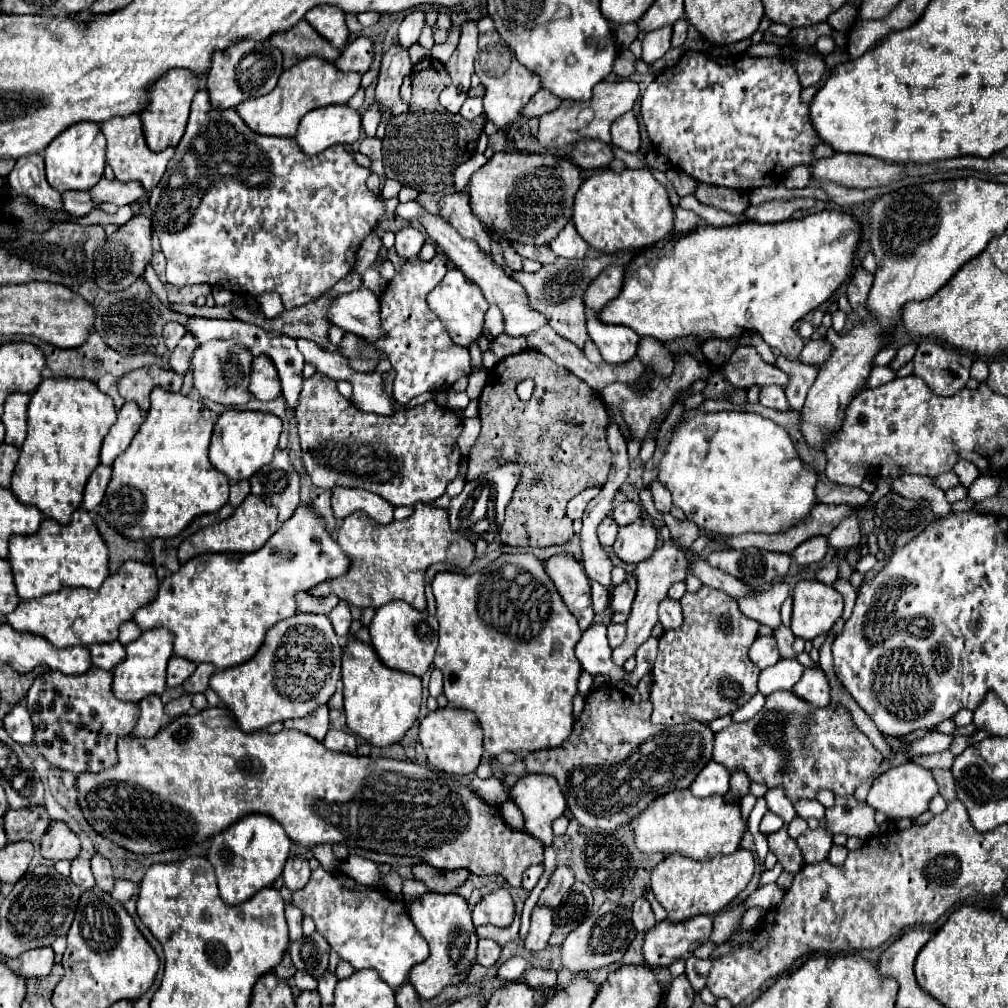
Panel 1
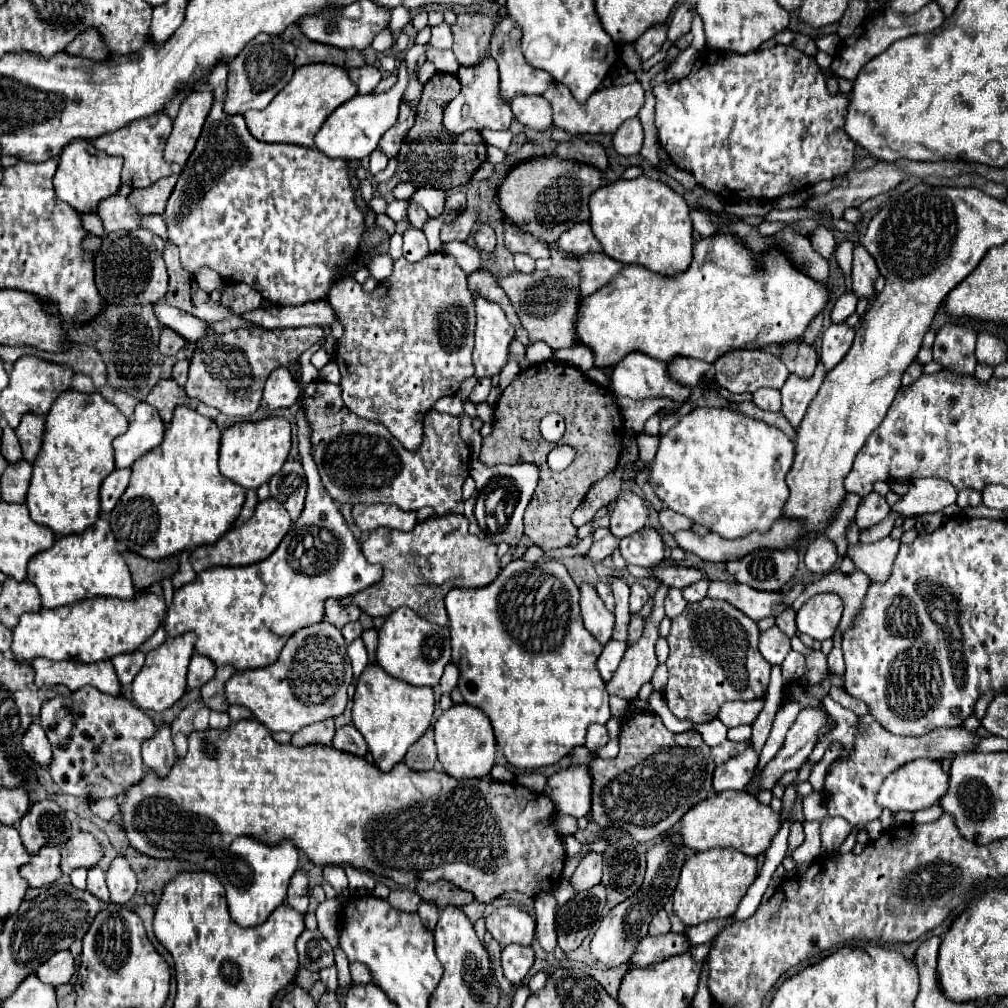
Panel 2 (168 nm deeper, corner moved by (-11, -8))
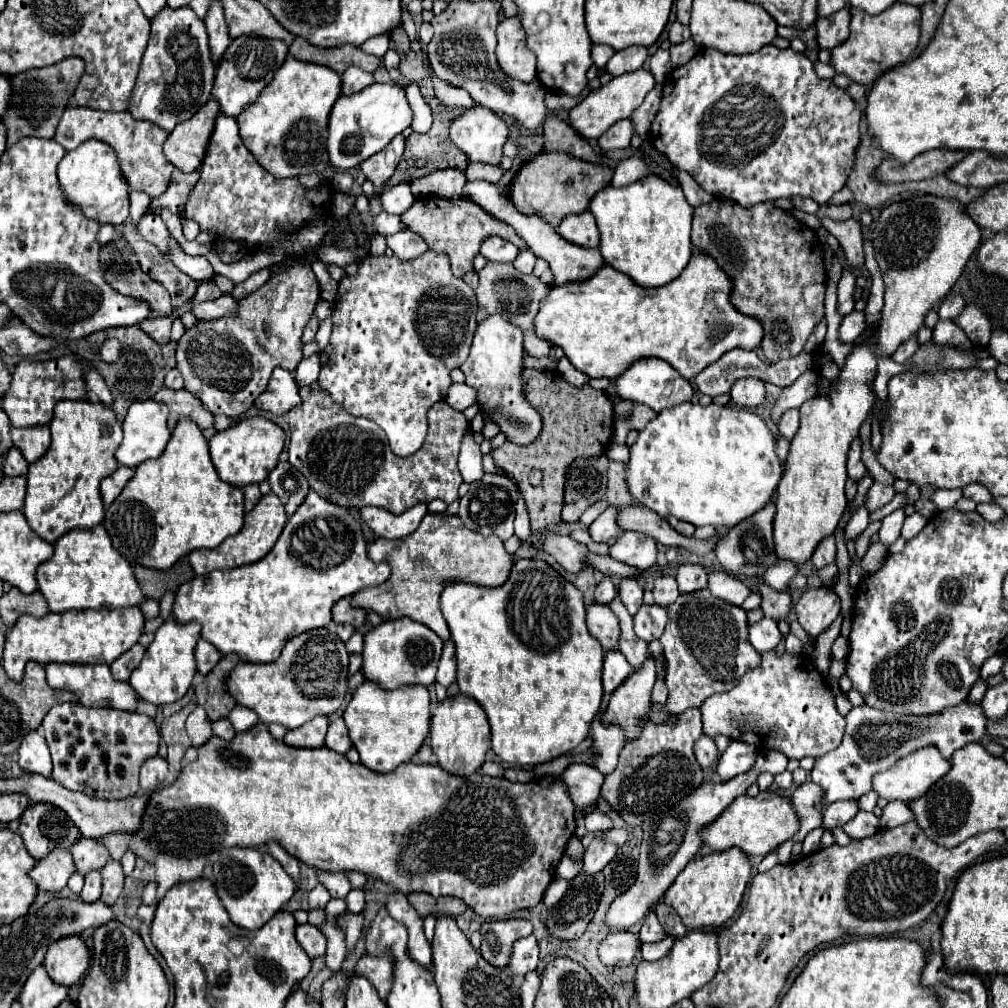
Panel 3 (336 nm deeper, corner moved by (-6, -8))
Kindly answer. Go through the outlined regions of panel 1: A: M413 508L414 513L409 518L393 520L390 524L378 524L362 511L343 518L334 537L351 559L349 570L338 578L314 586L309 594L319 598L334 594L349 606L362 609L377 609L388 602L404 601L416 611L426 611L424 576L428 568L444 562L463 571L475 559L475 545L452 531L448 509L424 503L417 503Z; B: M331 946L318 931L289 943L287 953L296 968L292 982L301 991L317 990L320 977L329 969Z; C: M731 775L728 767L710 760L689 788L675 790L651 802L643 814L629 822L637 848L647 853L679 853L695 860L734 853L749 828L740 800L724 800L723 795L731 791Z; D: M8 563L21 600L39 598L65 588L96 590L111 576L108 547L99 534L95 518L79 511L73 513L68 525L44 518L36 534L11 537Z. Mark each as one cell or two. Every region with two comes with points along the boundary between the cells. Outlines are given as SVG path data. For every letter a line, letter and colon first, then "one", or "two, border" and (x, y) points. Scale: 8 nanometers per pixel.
A: one
B: two, border (296, 971), (306, 970), (318, 981)
C: two, border (689, 788), (698, 797), (704, 797), (712, 793), (722, 795)
D: one

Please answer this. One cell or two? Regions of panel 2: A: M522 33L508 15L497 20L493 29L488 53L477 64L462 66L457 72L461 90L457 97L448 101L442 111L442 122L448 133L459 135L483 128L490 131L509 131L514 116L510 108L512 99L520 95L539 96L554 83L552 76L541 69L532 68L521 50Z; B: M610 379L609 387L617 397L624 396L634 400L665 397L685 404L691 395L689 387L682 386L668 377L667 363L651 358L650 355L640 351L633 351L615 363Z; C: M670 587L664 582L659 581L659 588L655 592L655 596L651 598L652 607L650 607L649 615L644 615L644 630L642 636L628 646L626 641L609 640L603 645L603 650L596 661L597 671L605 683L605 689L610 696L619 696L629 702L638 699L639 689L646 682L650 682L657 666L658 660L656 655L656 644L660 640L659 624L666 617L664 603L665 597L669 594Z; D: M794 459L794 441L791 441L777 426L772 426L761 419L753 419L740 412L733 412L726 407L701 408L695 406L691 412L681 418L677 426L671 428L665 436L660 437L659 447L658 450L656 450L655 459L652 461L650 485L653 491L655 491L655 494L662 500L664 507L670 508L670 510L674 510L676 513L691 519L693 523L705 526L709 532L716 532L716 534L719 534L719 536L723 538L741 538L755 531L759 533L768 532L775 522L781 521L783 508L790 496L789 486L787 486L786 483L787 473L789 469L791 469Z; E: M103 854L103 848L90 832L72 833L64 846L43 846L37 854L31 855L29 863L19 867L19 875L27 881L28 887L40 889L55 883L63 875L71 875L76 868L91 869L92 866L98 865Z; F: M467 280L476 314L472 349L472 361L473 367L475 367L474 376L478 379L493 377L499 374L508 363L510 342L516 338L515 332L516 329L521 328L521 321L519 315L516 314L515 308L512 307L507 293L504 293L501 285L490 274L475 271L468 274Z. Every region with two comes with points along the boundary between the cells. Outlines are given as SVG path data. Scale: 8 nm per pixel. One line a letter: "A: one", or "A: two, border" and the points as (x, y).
A: two, border (487, 53), (496, 61), (499, 76), (499, 98), (509, 105)
B: one
C: two, border (628, 646), (617, 668), (606, 683)
D: one
E: two, border (60, 847), (59, 868), (62, 875)
F: two, border (471, 291), (477, 290), (491, 301), (494, 301), (502, 309), (506, 319), (515, 329)

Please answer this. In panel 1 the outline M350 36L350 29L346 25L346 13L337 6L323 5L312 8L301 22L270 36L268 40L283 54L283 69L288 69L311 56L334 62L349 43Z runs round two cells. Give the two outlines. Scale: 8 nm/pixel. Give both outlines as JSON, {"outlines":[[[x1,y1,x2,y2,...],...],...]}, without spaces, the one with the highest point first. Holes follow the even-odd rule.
{"outlines":[[[316,6,305,14,305,19,332,46,344,49,349,43,351,33,348,25,346,25,346,13,339,7]],[[306,19,288,27,288,30,270,36,268,40,283,54,283,69,291,68,300,60,311,56,334,62,343,51,332,46]]]}

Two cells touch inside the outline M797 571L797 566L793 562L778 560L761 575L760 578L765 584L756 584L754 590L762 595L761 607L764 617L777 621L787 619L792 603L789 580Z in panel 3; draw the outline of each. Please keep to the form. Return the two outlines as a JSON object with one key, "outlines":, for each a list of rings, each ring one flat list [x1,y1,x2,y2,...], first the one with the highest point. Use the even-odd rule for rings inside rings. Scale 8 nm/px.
{"outlines":[[[778,560,775,565,769,566,765,573,761,575,767,586,779,591,790,591,789,580,797,573,797,566,793,562]],[[766,583,756,584,754,590,762,595,761,607,764,617,777,621,787,619,792,603,789,591,771,589,771,586,767,586]]]}

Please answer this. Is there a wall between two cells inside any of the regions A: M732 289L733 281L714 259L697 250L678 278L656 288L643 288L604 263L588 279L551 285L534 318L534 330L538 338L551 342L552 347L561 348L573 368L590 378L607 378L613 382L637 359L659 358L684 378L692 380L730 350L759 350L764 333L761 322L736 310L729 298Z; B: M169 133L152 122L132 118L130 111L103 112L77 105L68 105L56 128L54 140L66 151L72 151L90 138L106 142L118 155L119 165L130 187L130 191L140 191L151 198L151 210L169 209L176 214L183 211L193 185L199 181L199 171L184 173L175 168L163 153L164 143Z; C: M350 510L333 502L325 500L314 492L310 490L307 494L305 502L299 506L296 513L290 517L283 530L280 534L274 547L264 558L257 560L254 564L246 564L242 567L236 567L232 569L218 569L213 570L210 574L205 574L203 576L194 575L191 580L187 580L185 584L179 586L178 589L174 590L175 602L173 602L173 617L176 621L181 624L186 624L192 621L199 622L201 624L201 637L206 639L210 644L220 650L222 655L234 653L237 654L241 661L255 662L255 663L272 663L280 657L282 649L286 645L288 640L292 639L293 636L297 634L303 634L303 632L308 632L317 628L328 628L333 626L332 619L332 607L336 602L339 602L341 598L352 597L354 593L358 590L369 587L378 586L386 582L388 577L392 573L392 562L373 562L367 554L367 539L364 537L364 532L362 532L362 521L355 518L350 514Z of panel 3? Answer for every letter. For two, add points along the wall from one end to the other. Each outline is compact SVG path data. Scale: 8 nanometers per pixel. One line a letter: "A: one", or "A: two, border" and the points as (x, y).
A: one
B: two, border (175, 168), (170, 175), (170, 180), (163, 194), (151, 199)
C: one

